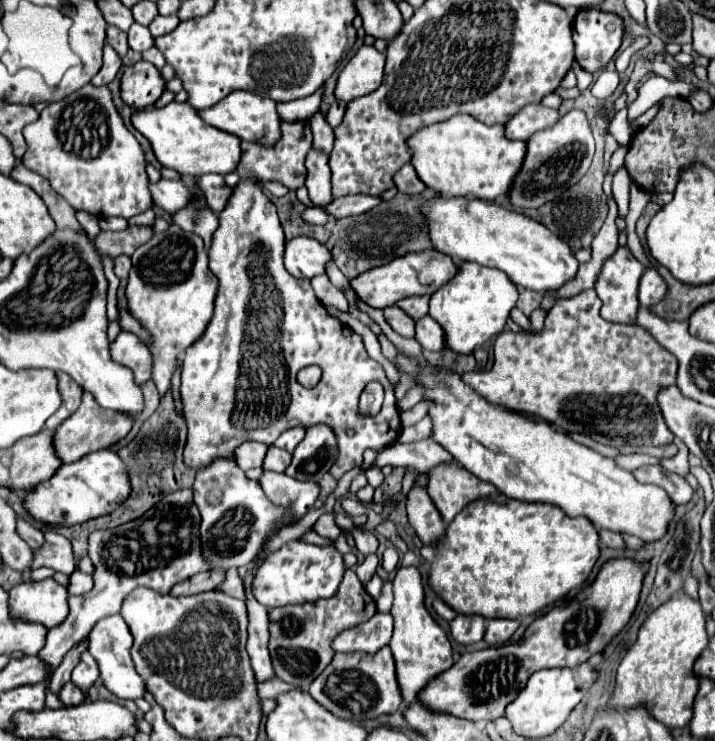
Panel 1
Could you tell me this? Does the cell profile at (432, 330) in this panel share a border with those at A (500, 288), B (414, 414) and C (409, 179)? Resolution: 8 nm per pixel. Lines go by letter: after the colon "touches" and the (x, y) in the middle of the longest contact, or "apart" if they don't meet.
A: touches (440, 327)
B: apart
C: apart

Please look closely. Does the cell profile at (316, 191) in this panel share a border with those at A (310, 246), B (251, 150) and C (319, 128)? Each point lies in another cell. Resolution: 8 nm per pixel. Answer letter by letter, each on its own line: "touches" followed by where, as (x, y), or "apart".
A: apart
B: touches (305, 167)
C: touches (320, 149)

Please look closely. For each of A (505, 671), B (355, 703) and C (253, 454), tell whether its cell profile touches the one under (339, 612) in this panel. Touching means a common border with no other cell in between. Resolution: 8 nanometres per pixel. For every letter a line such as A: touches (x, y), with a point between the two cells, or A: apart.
A: apart
B: touches (320, 672)
C: apart

